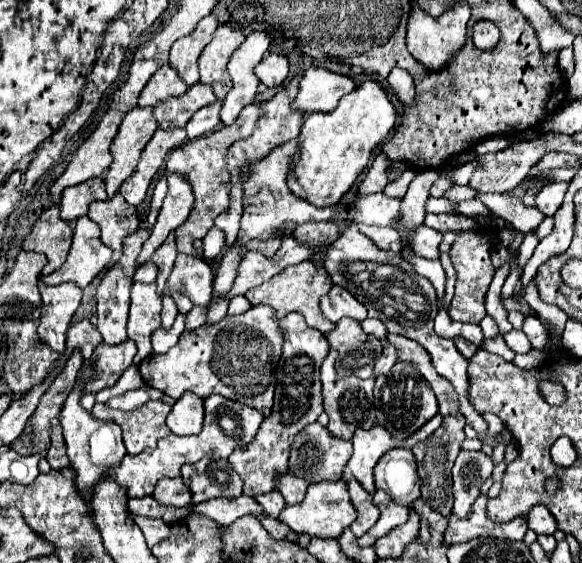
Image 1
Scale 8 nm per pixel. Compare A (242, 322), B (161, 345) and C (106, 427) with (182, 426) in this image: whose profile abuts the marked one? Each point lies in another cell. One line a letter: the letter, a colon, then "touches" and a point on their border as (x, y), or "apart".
A: touches (192, 393)
B: apart
C: apart

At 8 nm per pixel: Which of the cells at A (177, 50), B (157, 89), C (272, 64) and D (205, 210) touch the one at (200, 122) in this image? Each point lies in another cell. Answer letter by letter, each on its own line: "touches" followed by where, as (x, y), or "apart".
A: apart
B: apart
C: apart
D: touches (204, 134)

